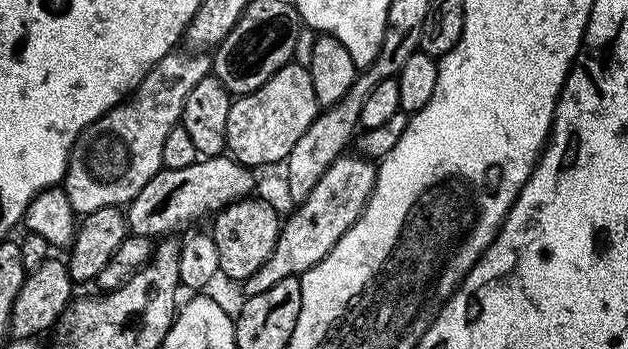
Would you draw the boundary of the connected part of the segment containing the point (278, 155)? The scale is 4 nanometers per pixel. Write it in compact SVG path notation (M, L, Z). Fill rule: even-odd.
M294 61L289 62L273 73L261 89L238 96L232 102L227 126L227 151L235 162L252 169L282 164L320 111L310 70Z

